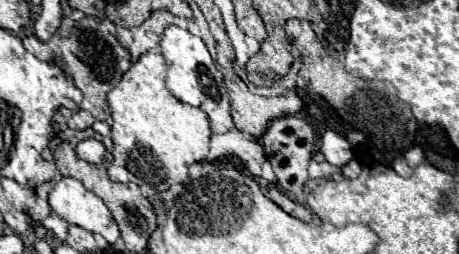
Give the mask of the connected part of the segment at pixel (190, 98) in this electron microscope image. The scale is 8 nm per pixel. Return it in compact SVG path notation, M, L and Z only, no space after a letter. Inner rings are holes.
M170 25L164 29L162 39L160 39L160 53L168 65L168 75L166 75L166 85L170 93L190 105L202 107L210 119L210 127L214 133L226 133L234 127L232 117L230 117L230 101L228 101L228 91L224 85L222 73L216 69L204 41L190 31Z

